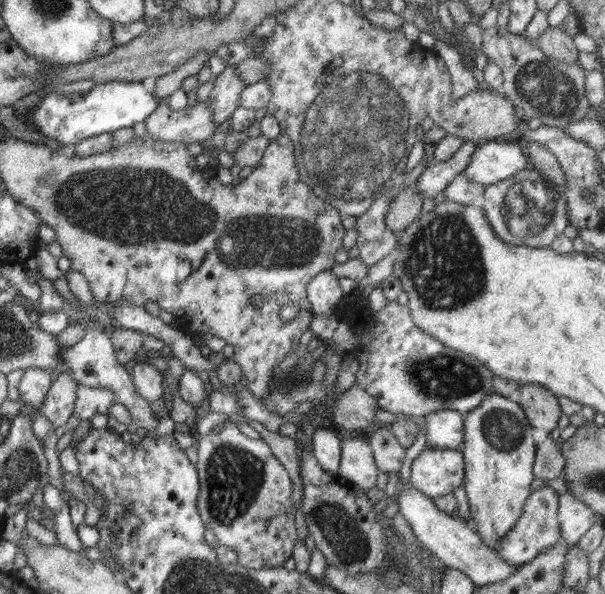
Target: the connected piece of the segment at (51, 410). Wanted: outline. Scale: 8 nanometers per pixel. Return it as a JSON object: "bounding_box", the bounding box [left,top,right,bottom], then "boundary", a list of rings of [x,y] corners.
{"bounding_box":[40,372,79,430],"boundary":[[[67,372],[53,378],[46,398],[40,406],[40,412],[52,423],[52,430],[65,427],[72,416],[79,384]]]}

